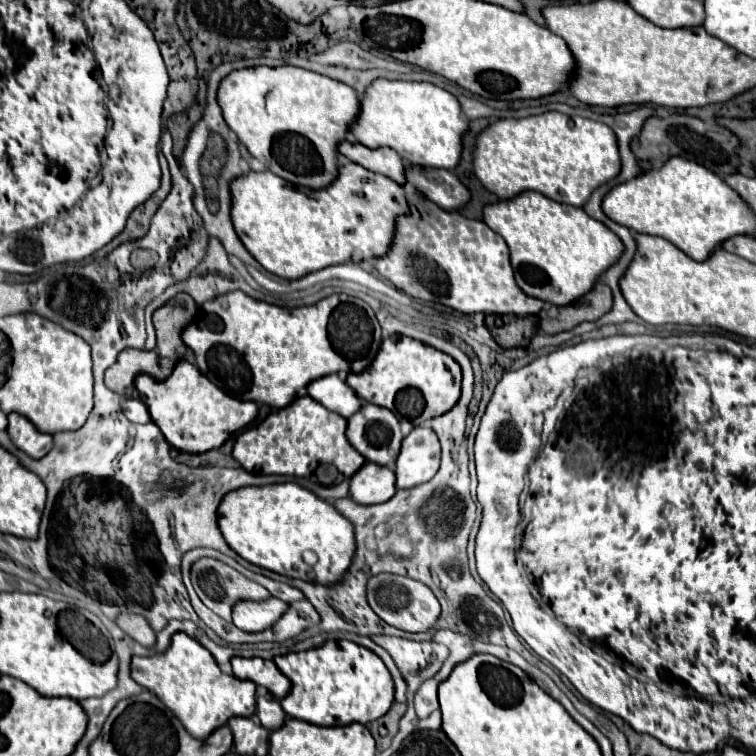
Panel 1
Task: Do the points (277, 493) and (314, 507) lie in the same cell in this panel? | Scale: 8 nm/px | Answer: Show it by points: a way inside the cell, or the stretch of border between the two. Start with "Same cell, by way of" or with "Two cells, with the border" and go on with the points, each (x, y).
Same cell, by way of (308, 496)

